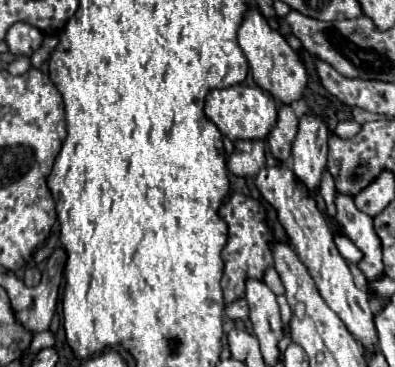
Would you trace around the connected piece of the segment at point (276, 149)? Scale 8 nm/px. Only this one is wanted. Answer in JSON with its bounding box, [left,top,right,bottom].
[269,105,297,161]

